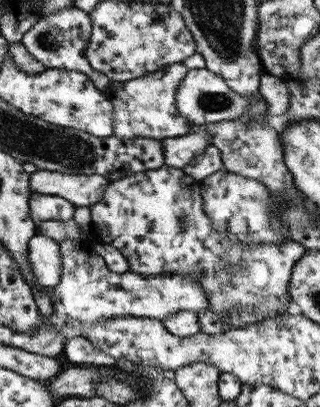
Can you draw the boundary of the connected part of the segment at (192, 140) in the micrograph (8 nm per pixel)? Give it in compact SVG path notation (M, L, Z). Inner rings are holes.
M205 128L190 135L160 140L166 150L166 165L182 169L208 147L210 140L211 136L207 140Z

